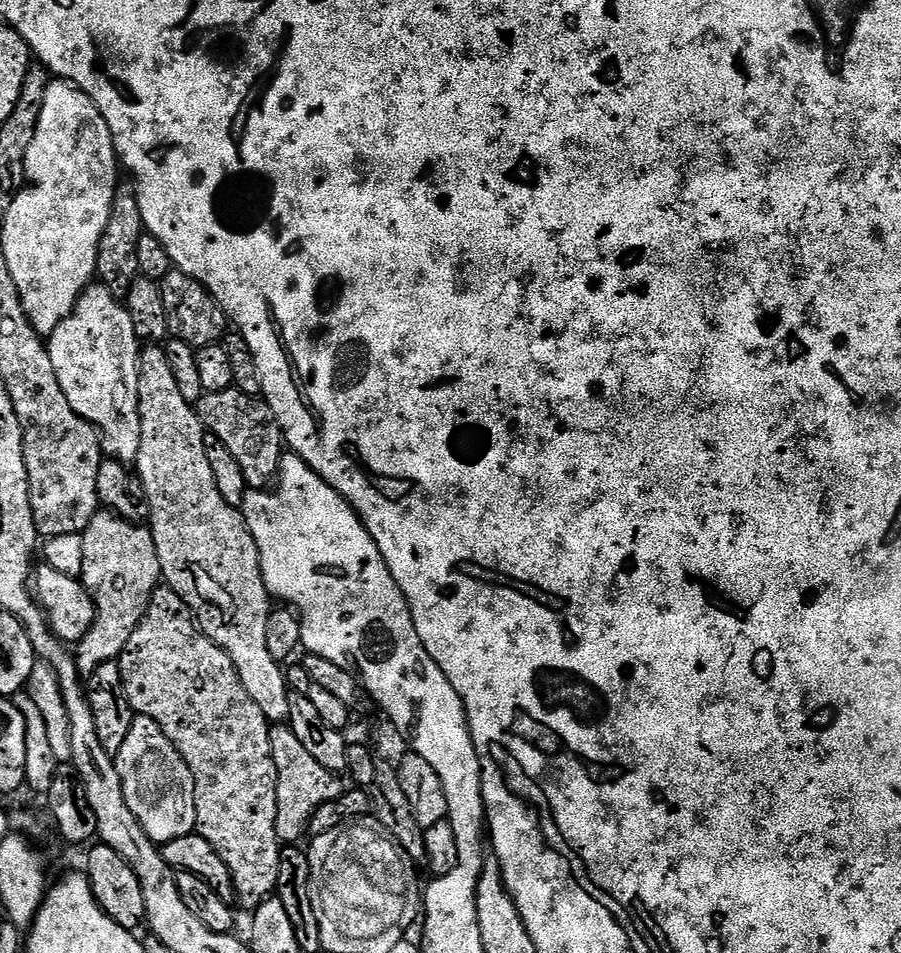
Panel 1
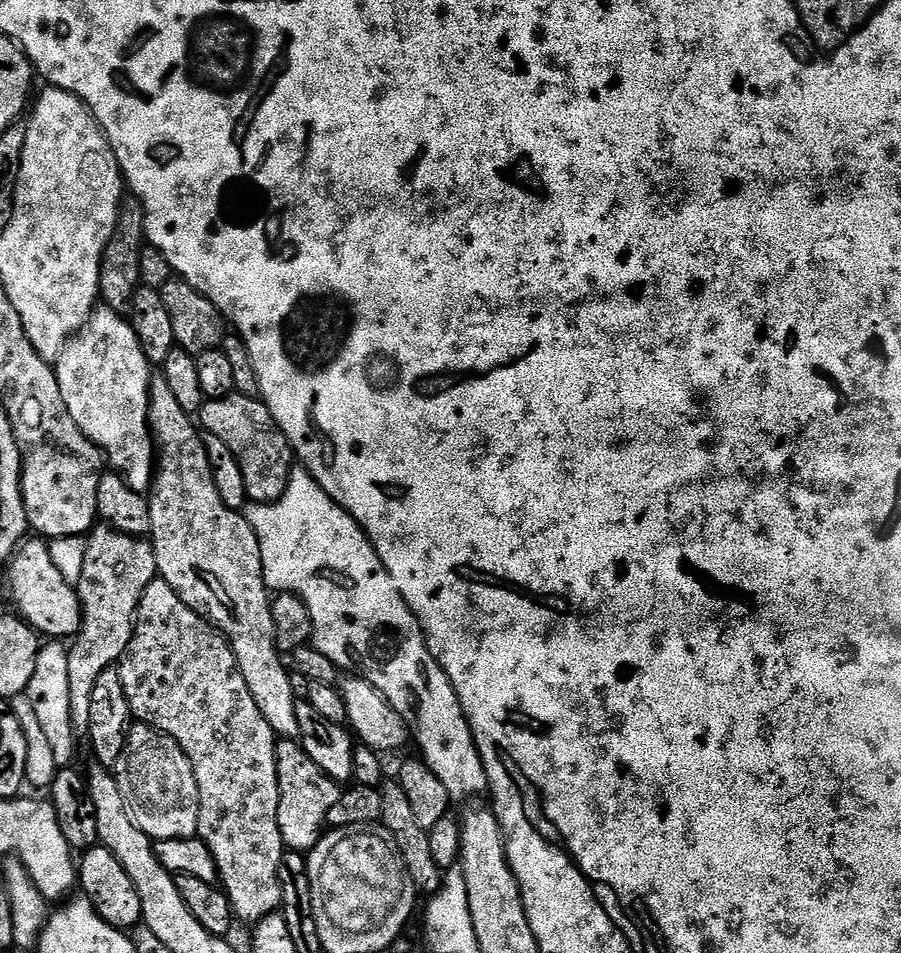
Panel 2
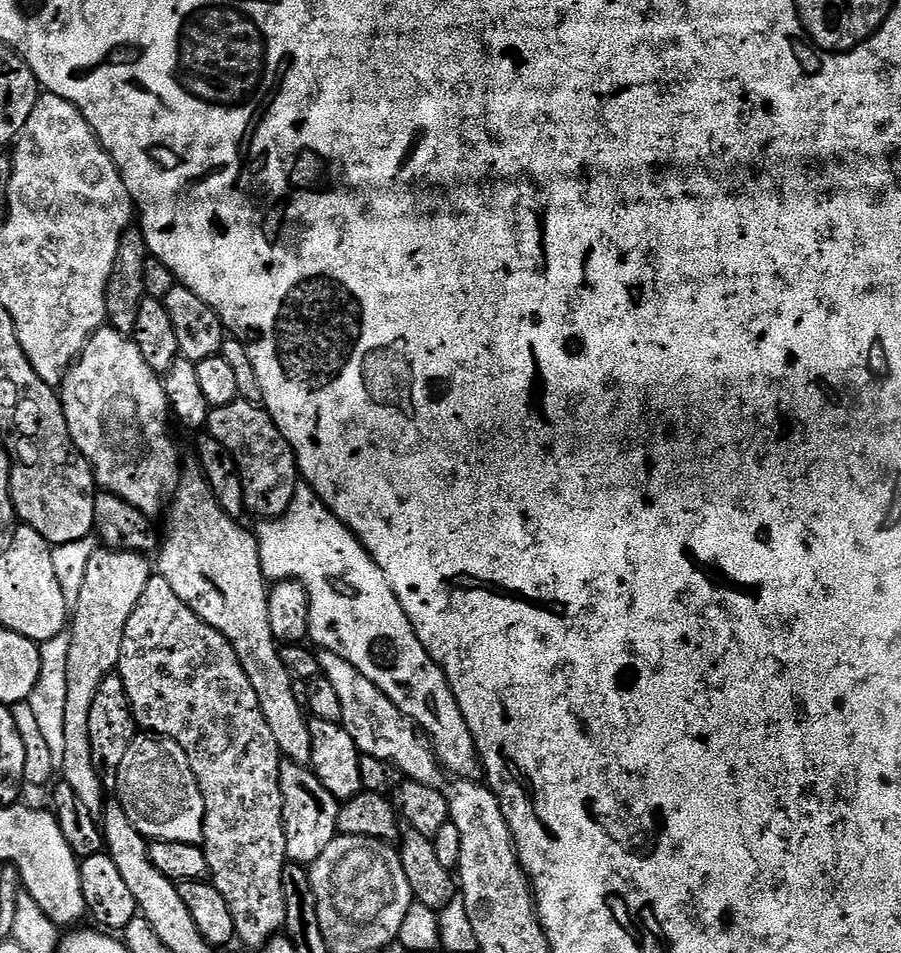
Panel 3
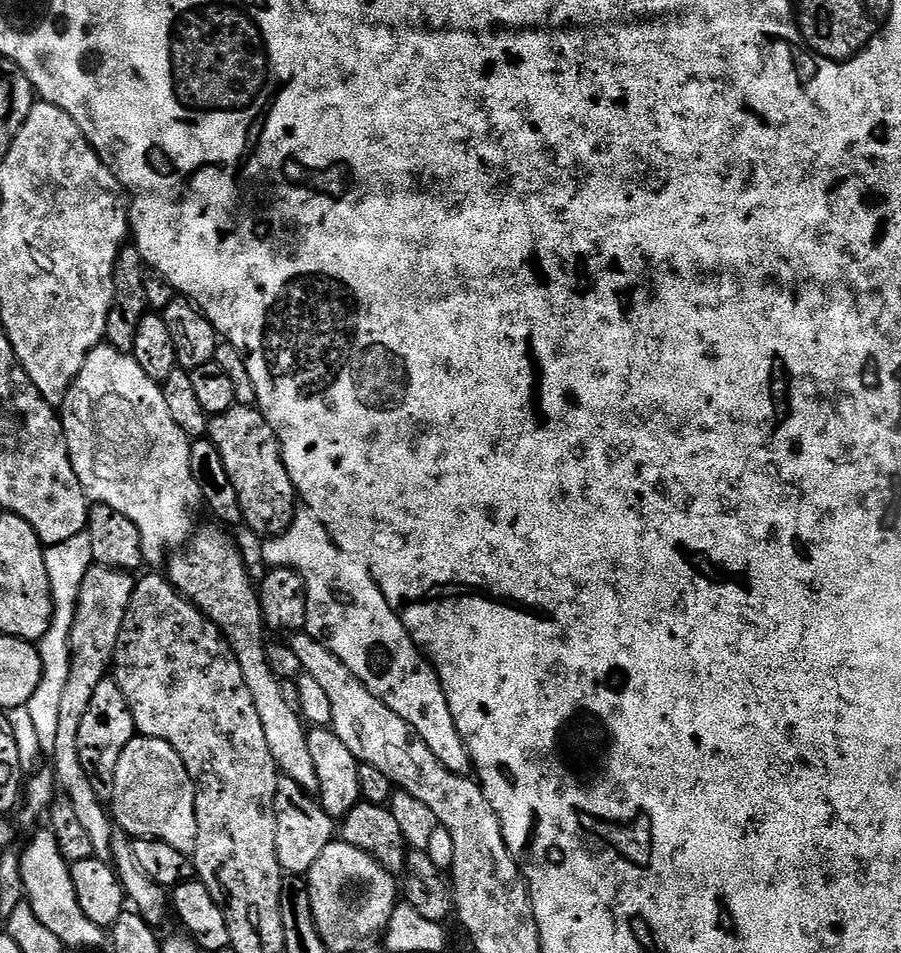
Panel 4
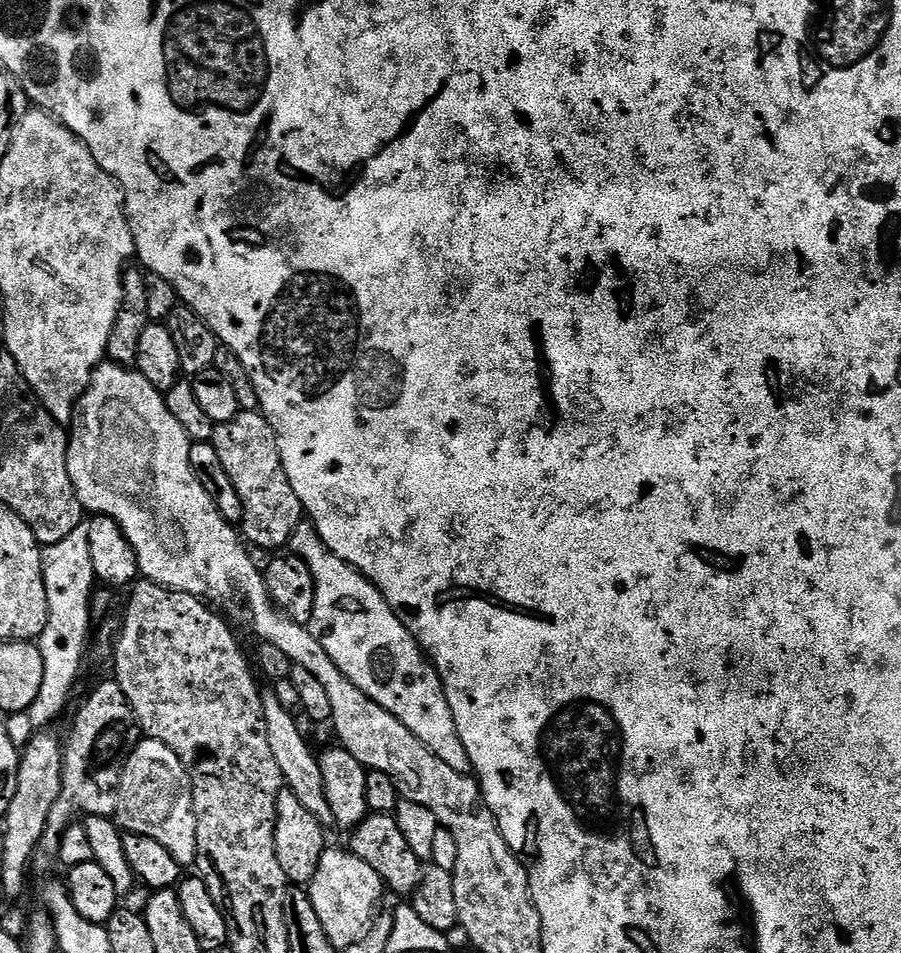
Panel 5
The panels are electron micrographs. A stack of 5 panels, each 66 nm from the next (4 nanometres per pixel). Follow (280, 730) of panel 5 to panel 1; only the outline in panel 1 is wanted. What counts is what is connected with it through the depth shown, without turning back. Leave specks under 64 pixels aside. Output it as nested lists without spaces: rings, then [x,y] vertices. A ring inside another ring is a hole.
[[[148,346],[140,353],[138,398],[140,399],[142,442],[140,443],[140,452],[134,461],[134,472],[138,477],[138,482],[144,487],[144,493],[150,502],[150,527],[152,529],[156,553],[158,554],[160,575],[163,583],[167,585],[167,587],[173,588],[175,592],[188,603],[188,607],[191,608],[193,613],[198,617],[200,629],[231,658],[234,666],[238,670],[238,678],[242,678],[242,686],[246,686],[246,694],[250,694],[250,698],[254,698],[254,702],[258,702],[258,710],[262,710],[265,718],[270,722],[287,721],[288,715],[290,714],[290,698],[288,697],[290,689],[285,680],[285,669],[282,667],[281,661],[273,658],[269,648],[266,646],[266,626],[268,625],[268,616],[274,610],[274,604],[269,597],[266,582],[262,578],[262,566],[260,565],[258,546],[254,542],[254,534],[250,534],[248,524],[244,520],[243,511],[241,511],[240,508],[230,506],[226,502],[226,498],[222,498],[222,493],[218,491],[218,482],[214,482],[214,470],[210,470],[210,458],[206,458],[206,429],[203,422],[200,421],[200,416],[196,412],[195,407],[188,404],[186,398],[182,398],[182,390],[178,390],[178,381],[174,379],[174,370],[170,370],[168,353],[163,347]]]

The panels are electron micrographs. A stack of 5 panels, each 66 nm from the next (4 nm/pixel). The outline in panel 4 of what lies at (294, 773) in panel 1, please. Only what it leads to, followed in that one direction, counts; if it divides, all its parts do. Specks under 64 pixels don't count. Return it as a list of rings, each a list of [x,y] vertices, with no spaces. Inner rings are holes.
[[[281,775],[276,782],[276,849],[285,873],[304,876],[318,862],[318,854],[334,840],[334,820],[311,792],[304,792],[298,782]]]

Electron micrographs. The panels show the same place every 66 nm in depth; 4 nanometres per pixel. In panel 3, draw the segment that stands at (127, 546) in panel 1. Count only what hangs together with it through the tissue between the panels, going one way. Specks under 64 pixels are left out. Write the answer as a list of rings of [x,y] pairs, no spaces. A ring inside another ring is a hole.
[[[97,547],[90,554],[90,563],[86,565],[86,582],[82,582],[82,590],[74,600],[74,611],[70,616],[70,631],[67,633],[68,653],[66,654],[66,702],[62,714],[62,762],[58,765],[59,775],[63,783],[78,794],[78,802],[96,814],[106,803],[104,796],[105,781],[92,764],[90,750],[90,706],[94,703],[94,694],[98,694],[98,686],[108,676],[117,671],[122,642],[126,634],[126,622],[130,622],[130,614],[134,614],[134,606],[138,606],[138,598],[142,590],[146,590],[146,582],[154,575],[154,568],[148,565],[149,557],[138,552],[125,552],[119,548]]]

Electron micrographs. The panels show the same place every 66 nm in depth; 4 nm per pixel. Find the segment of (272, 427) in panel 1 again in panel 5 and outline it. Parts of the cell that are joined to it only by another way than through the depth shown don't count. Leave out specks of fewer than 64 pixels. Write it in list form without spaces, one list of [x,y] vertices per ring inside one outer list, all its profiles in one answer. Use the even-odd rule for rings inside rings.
[[[242,410],[230,422],[213,427],[210,443],[214,450],[218,450],[218,458],[222,458],[222,466],[226,466],[226,474],[230,474],[234,490],[238,490],[244,511],[243,539],[253,549],[283,549],[280,547],[283,544],[285,547],[291,541],[294,530],[305,519],[305,514],[282,466],[282,454],[270,422],[259,411]]]

